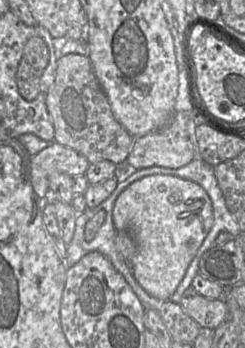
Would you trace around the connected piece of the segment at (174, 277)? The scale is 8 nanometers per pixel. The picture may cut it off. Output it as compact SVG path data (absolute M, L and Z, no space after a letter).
M149 175L132 182L117 197L112 221L117 231L130 232L137 244L131 265L135 280L151 296L167 301L172 298L187 268L195 258L213 225L213 209L206 191L197 183L172 175Z

